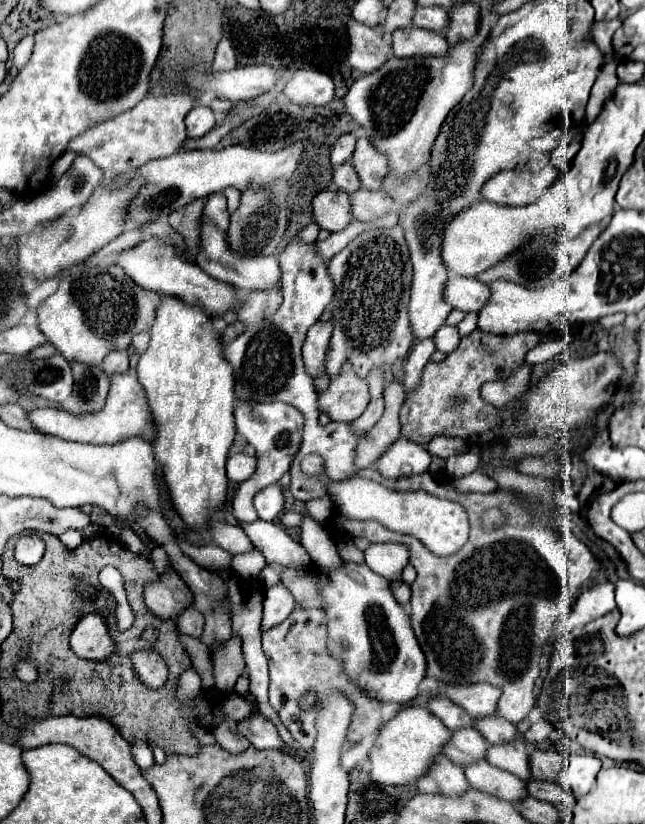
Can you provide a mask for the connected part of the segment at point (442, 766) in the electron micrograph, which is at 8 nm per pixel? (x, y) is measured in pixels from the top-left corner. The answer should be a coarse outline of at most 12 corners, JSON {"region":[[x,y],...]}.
{"region":[[438,754],[416,782],[426,794],[460,794],[468,788],[462,766]]}

